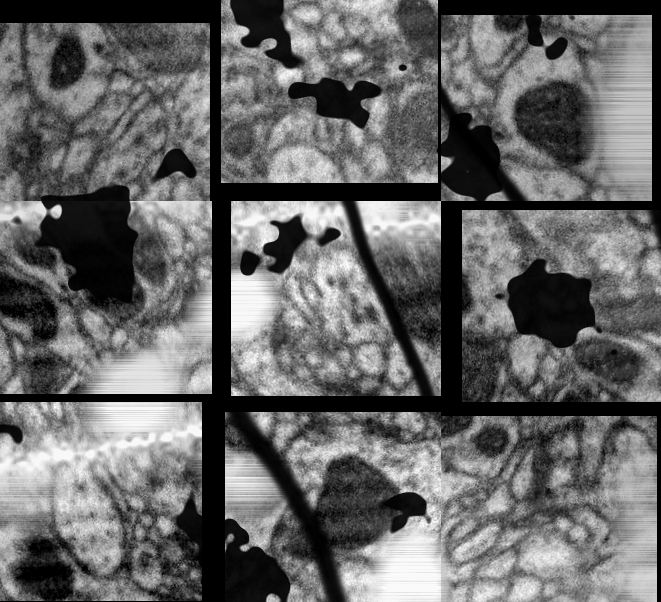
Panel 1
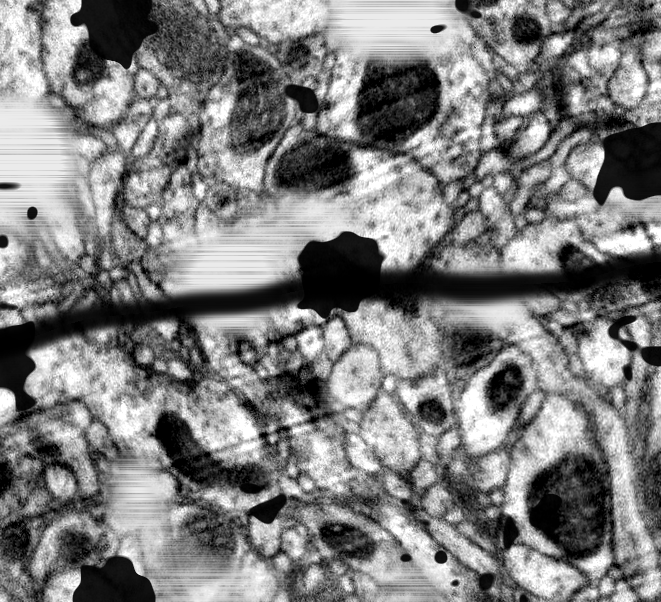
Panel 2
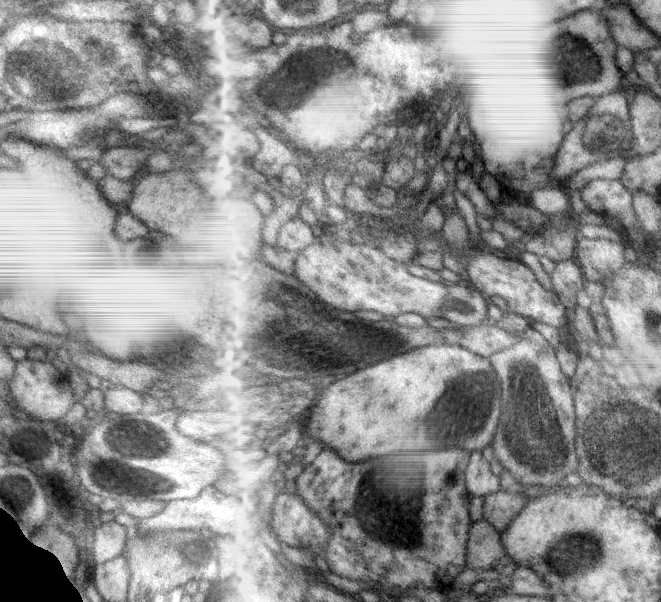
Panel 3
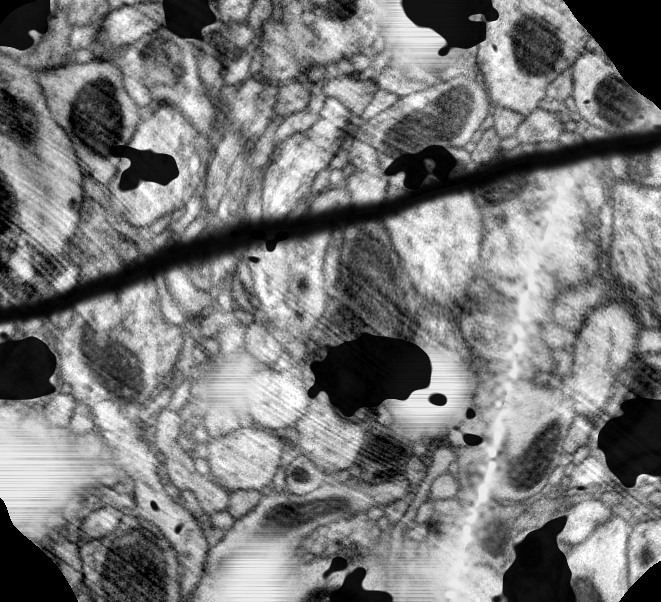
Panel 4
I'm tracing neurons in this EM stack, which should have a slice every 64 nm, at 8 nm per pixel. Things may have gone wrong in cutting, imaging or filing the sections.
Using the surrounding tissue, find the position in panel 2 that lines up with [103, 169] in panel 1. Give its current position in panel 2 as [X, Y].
[138, 172]

